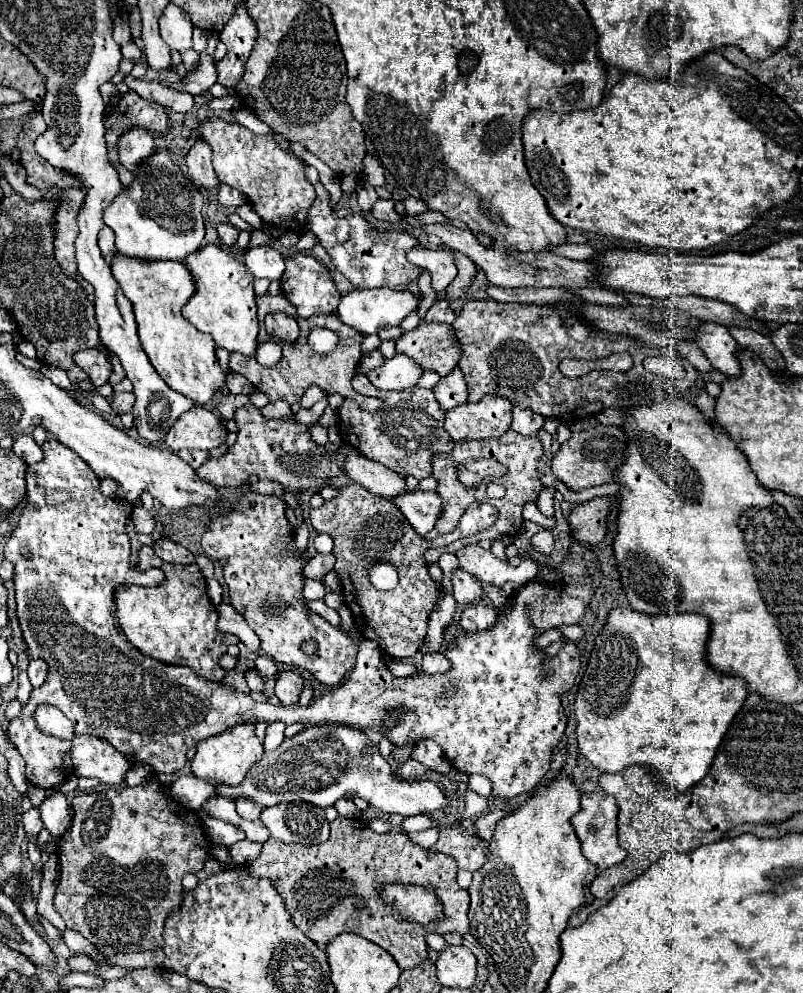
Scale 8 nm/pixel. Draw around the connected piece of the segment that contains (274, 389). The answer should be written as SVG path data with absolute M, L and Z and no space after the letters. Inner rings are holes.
M333 312L333 314L321 314L321 316L313 316L313 318L301 318L301 332L305 332L305 344L295 344L295 346L289 346L285 344L283 346L283 354L281 354L281 360L267 368L267 366L261 366L255 356L243 356L243 354L231 354L229 358L229 370L231 372L237 372L241 376L245 376L259 392L263 392L269 402L275 402L275 400L285 400L287 404L297 404L305 390L311 388L311 386L319 386L323 392L327 394L341 394L345 398L353 398L363 410L375 414L377 408L383 406L381 400L377 398L367 398L367 396L361 396L353 390L351 386L351 376L353 376L353 370L361 358L361 342L363 342L363 334L361 332L355 332L353 328L345 326L339 316ZM313 326L323 326L323 328L329 328L333 330L337 336L339 336L339 342L337 342L337 348L329 354L323 354L319 356L309 344L307 344L307 334Z

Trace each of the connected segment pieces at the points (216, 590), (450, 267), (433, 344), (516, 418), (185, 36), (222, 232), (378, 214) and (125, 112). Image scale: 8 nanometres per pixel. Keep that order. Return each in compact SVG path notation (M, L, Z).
M209 580L209 582L207 582L207 596L209 596L209 600L211 600L213 606L219 606L221 594L223 594L221 584L219 584L217 580Z
M411 248L407 252L407 260L421 266L421 268L427 268L431 272L431 278L433 278L433 288L439 292L439 290L445 290L447 284L451 284L457 276L457 268L455 268L455 258L451 254L451 250L429 250L429 248Z
M421 322L415 330L405 332L395 350L409 356L423 370L433 370L439 376L447 376L459 362L459 342L449 324Z
M513 408L513 422L511 422L511 430L515 430L521 436L537 436L537 432L543 426L543 416L531 412L531 410L521 410L521 408Z
M169 4L159 18L159 26L161 26L161 38L169 44L171 50L181 52L191 48L193 24L183 8Z
M221 222L221 224L217 224L217 236L219 236L219 240L225 244L225 246L233 246L235 242L237 242L237 228L235 226L231 226L231 224L225 224L225 222Z
M377 200L377 202L373 204L373 208L371 208L373 218L377 218L377 220L381 220L381 222L391 222L391 224L393 224L393 222L399 222L401 216L395 212L393 202L395 202L395 200Z
M133 90L125 96L121 96L119 104L107 110L105 114L105 140L107 146L117 146L121 132L127 128L141 126L153 132L161 132L167 126L167 110L163 106L157 106L153 102L143 100Z

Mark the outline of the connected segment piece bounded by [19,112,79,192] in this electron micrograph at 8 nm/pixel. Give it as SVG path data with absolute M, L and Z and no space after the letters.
M39 112L33 114L33 118L29 120L29 124L23 128L23 132L19 134L19 152L21 152L21 164L27 170L27 182L37 186L39 190L53 188L53 186L75 186L79 188L79 182L75 182L71 176L65 176L65 172L59 172L57 168L51 168L51 164L47 164L47 160L43 160L37 152L35 152L35 138L39 134L43 134L47 130L47 124L43 120L43 116Z

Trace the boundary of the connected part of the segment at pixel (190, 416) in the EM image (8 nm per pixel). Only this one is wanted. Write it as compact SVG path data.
M195 406L173 422L165 436L165 444L173 452L179 452L181 448L211 450L221 446L225 438L227 430L221 420L203 406Z

